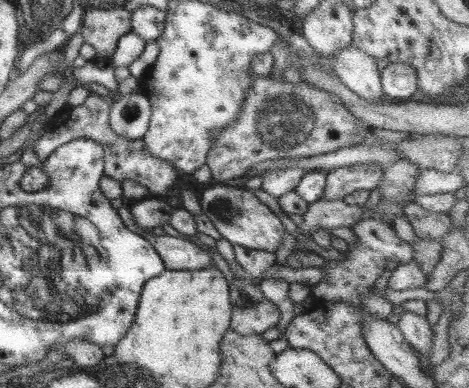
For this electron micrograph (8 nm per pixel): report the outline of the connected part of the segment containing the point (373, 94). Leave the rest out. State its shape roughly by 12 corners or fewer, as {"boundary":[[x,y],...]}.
{"boundary":[[352,44],[326,58],[368,102],[385,98],[376,59]]}

